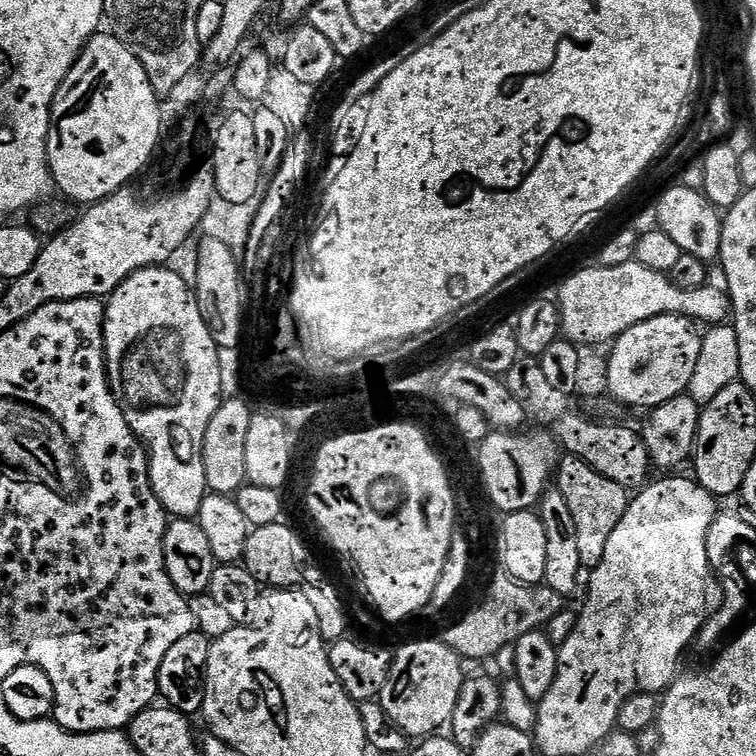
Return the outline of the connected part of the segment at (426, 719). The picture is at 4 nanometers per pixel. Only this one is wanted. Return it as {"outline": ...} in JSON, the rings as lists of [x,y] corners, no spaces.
{"outline":[[[443,639],[436,640],[416,640],[413,644],[404,644],[400,649],[395,649],[392,658],[392,669],[386,678],[386,686],[382,686],[379,694],[379,701],[386,710],[386,714],[390,714],[390,718],[400,727],[405,737],[425,738],[433,734],[439,733],[440,728],[449,723],[454,714],[454,706],[460,697],[460,691],[464,688],[466,679],[465,661],[457,654],[449,645],[444,643]]]}

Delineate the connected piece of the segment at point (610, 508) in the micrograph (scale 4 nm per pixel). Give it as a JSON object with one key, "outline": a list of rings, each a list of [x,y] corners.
{"outline":[[[563,455],[558,462],[558,491],[566,498],[574,517],[574,526],[578,530],[578,558],[585,569],[591,570],[602,563],[602,554],[606,554],[606,542],[614,534],[614,526],[622,522],[630,503],[629,489],[618,486],[610,478],[598,474],[584,460],[577,456]]]}

